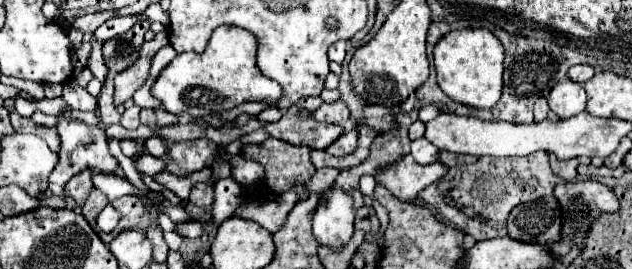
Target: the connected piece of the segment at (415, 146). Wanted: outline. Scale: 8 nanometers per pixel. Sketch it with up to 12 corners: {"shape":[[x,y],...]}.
{"shape":[[427,138],[411,142],[411,156],[419,164],[439,160],[439,148]]}

